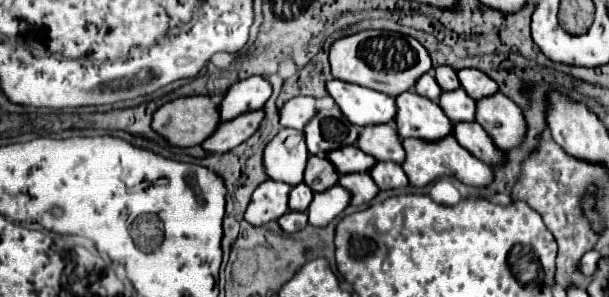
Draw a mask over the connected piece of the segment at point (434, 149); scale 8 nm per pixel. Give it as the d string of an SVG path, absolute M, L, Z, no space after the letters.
M453 135L437 139L437 141L423 141L423 139L409 137L409 139L403 139L401 143L407 153L401 167L405 169L409 183L415 187L425 187L427 183L433 181L433 177L457 177L465 185L473 185L473 187L487 187L493 181L491 167L487 163L483 163L481 159L477 159L475 155L471 155L467 149L463 149L455 141Z

